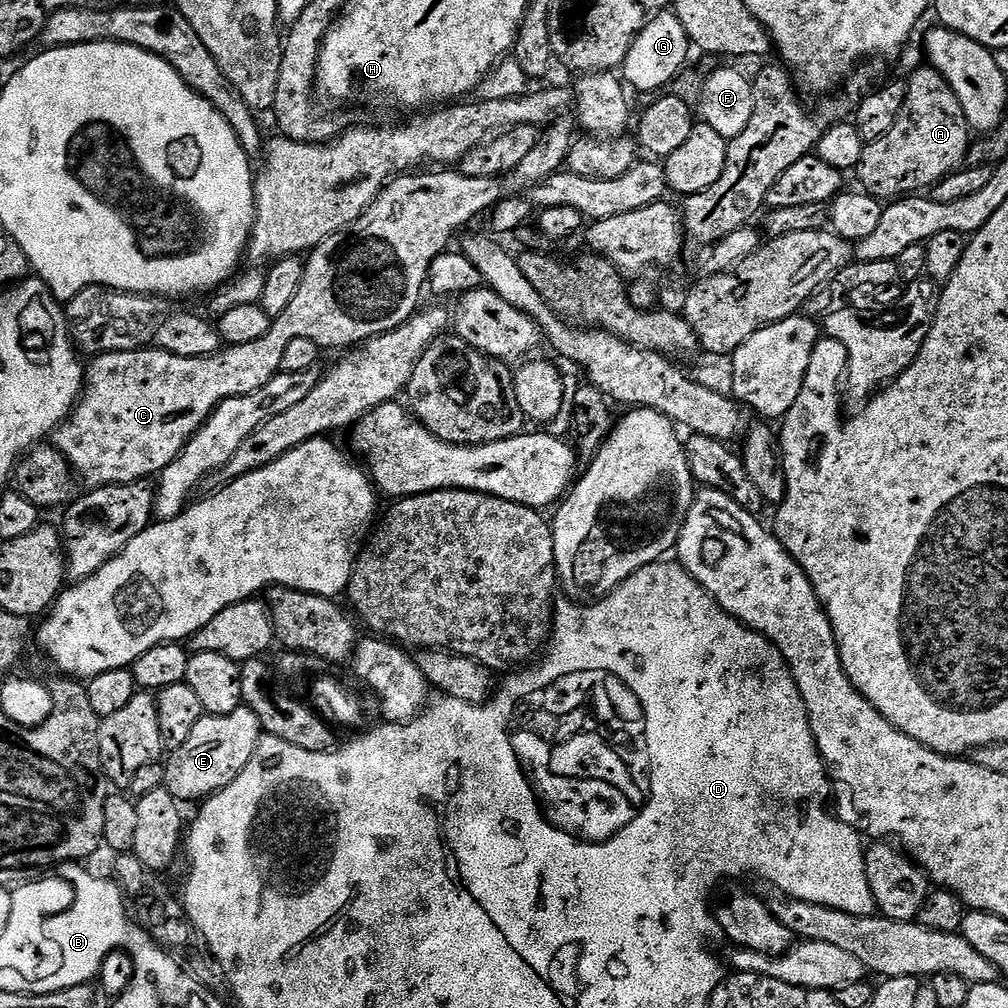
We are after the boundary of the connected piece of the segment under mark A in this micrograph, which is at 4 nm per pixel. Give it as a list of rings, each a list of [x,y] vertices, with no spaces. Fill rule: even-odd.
[[[923,67],[913,76],[907,77],[906,102],[902,102],[898,122],[894,122],[894,126],[890,126],[890,130],[886,130],[882,138],[878,138],[872,144],[865,144],[862,158],[854,170],[854,176],[860,179],[859,187],[881,202],[891,202],[931,189],[932,185],[937,184],[942,178],[957,171],[965,163],[968,155],[970,118],[962,114],[962,106],[943,74],[934,67]]]

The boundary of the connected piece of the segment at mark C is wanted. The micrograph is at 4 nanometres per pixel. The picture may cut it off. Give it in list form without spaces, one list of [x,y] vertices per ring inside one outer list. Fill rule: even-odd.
[[[424,170],[419,174],[401,174],[389,179],[388,183],[384,185],[384,189],[378,194],[376,201],[364,211],[361,219],[357,220],[355,224],[351,224],[349,228],[344,229],[343,232],[326,238],[318,247],[307,253],[304,260],[302,286],[298,286],[298,294],[294,294],[294,299],[290,301],[290,306],[286,306],[286,310],[282,310],[282,314],[273,319],[270,330],[266,330],[266,334],[258,342],[246,342],[246,346],[228,346],[206,358],[182,358],[178,354],[163,352],[161,348],[155,346],[139,348],[137,352],[104,352],[101,356],[91,357],[90,363],[92,365],[89,363],[86,368],[82,399],[72,409],[72,415],[56,429],[54,433],[55,448],[68,459],[77,477],[83,483],[84,480],[88,483],[87,487],[89,489],[105,488],[111,484],[133,484],[136,480],[159,477],[161,470],[166,466],[170,466],[170,462],[174,462],[174,458],[178,458],[178,454],[184,449],[186,442],[190,442],[193,434],[204,425],[208,415],[223,400],[226,398],[238,398],[242,394],[254,394],[254,390],[266,386],[266,382],[270,382],[270,378],[276,376],[282,366],[282,353],[286,350],[288,343],[294,342],[294,338],[310,338],[310,342],[317,344],[321,350],[328,350],[328,348],[344,348],[340,350],[348,350],[353,346],[363,344],[365,340],[373,340],[374,337],[382,335],[383,332],[394,331],[398,326],[402,326],[407,322],[411,316],[415,316],[421,307],[420,295],[426,292],[431,263],[439,255],[449,251],[451,244],[448,243],[451,242],[452,235],[459,228],[466,227],[475,216],[482,215],[484,211],[485,215],[485,213],[500,203],[502,199],[500,183],[501,181],[495,176],[490,178],[470,178],[459,170]]]

